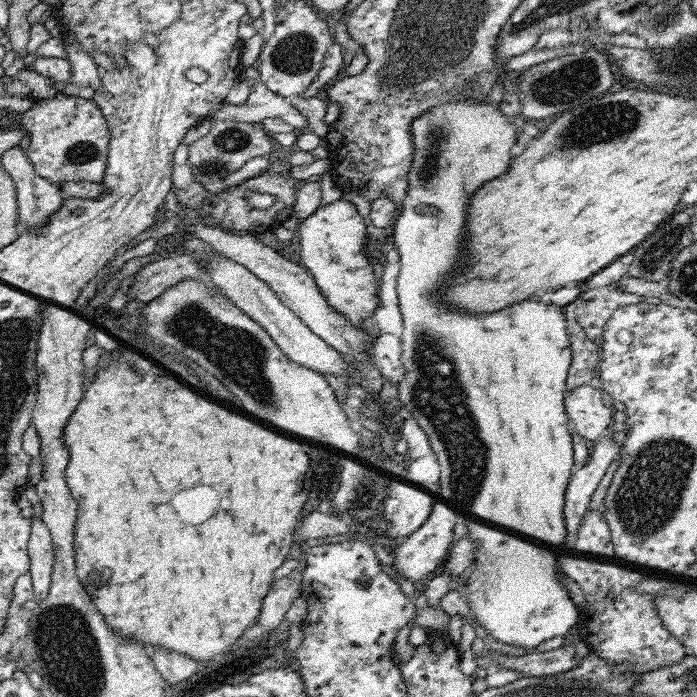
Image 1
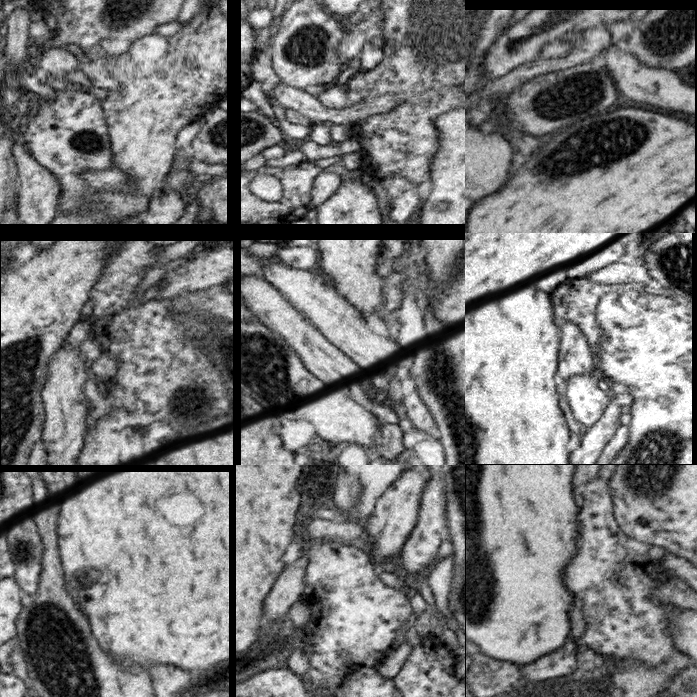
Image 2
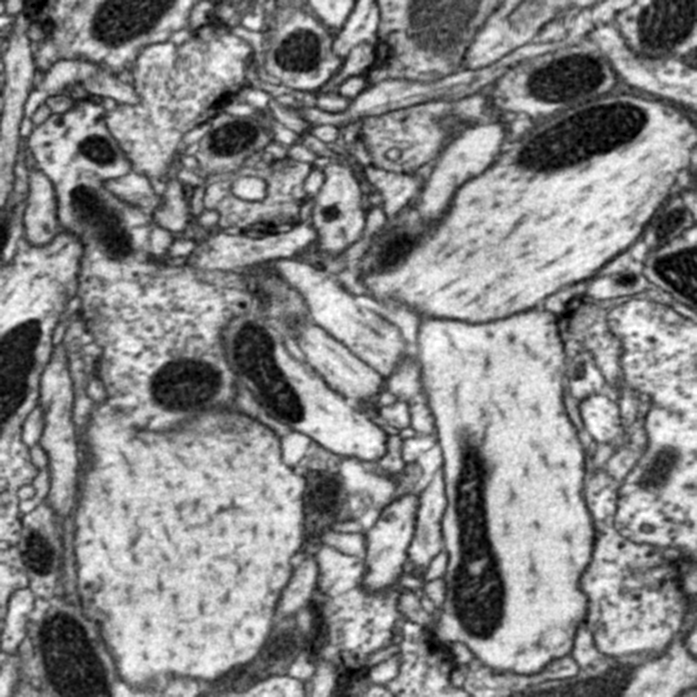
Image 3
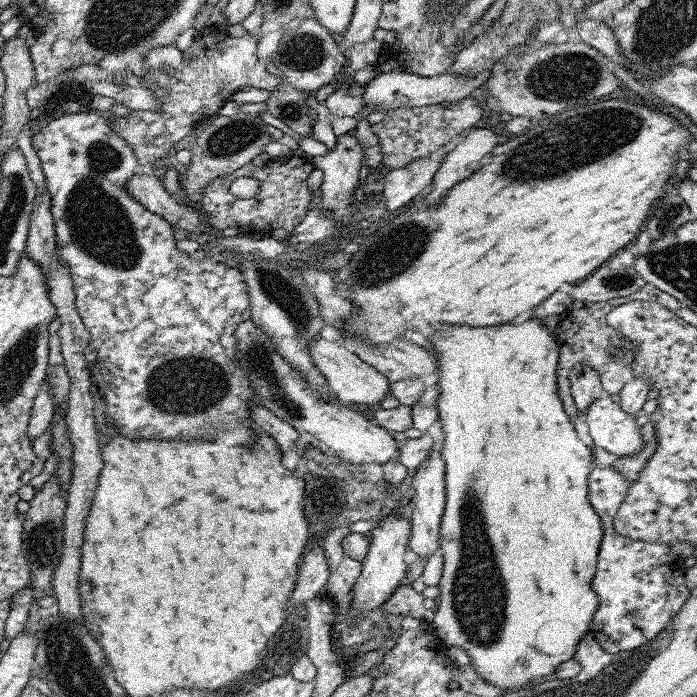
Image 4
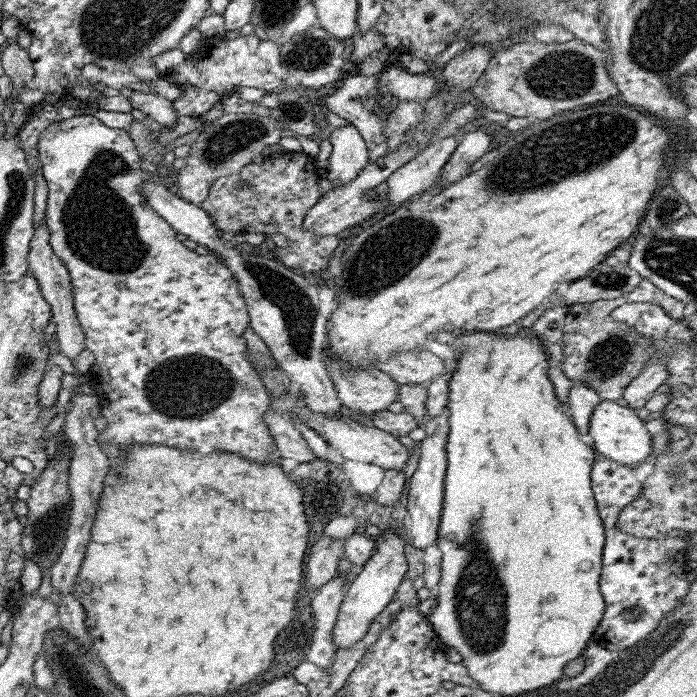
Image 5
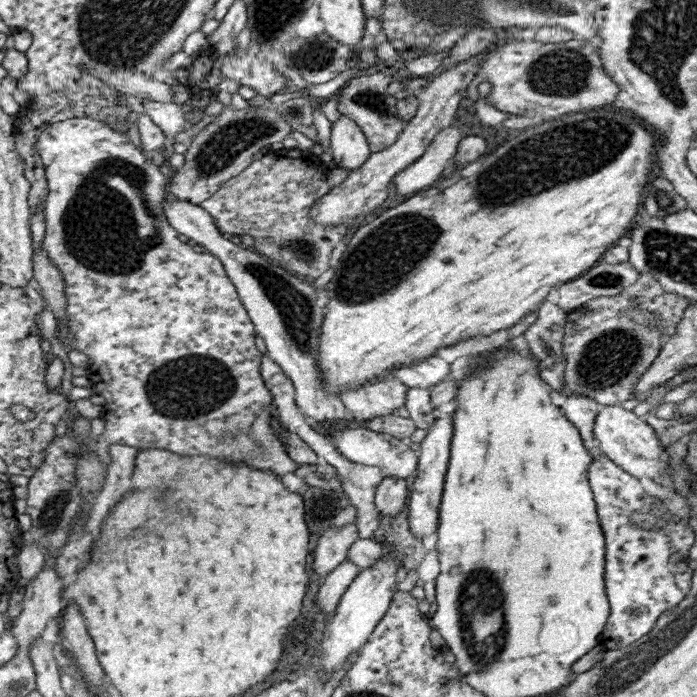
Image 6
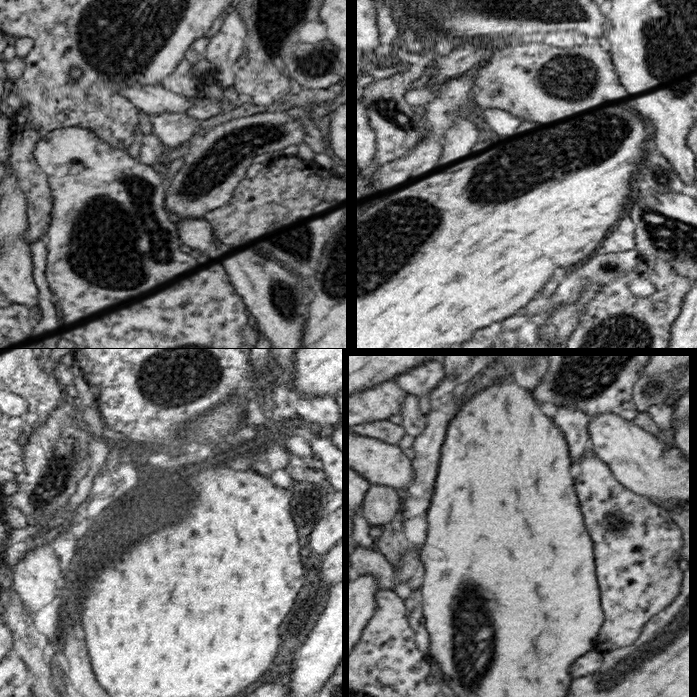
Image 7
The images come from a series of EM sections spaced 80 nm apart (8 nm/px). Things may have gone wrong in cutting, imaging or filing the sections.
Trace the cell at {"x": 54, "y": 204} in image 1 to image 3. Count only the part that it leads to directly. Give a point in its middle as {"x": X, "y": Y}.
{"x": 40, "y": 217}

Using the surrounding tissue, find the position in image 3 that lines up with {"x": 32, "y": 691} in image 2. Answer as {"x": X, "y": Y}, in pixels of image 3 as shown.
{"x": 42, "y": 694}

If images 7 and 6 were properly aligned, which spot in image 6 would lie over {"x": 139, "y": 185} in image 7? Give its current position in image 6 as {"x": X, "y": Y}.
{"x": 137, "y": 175}

